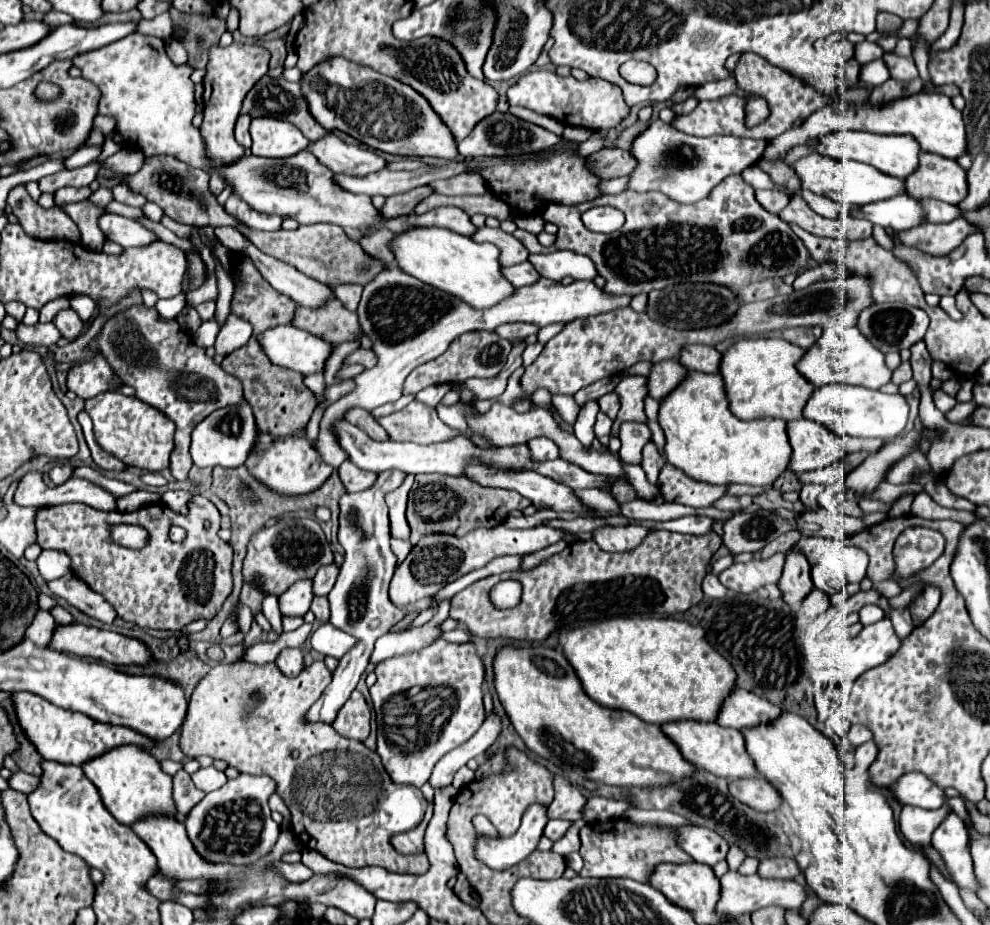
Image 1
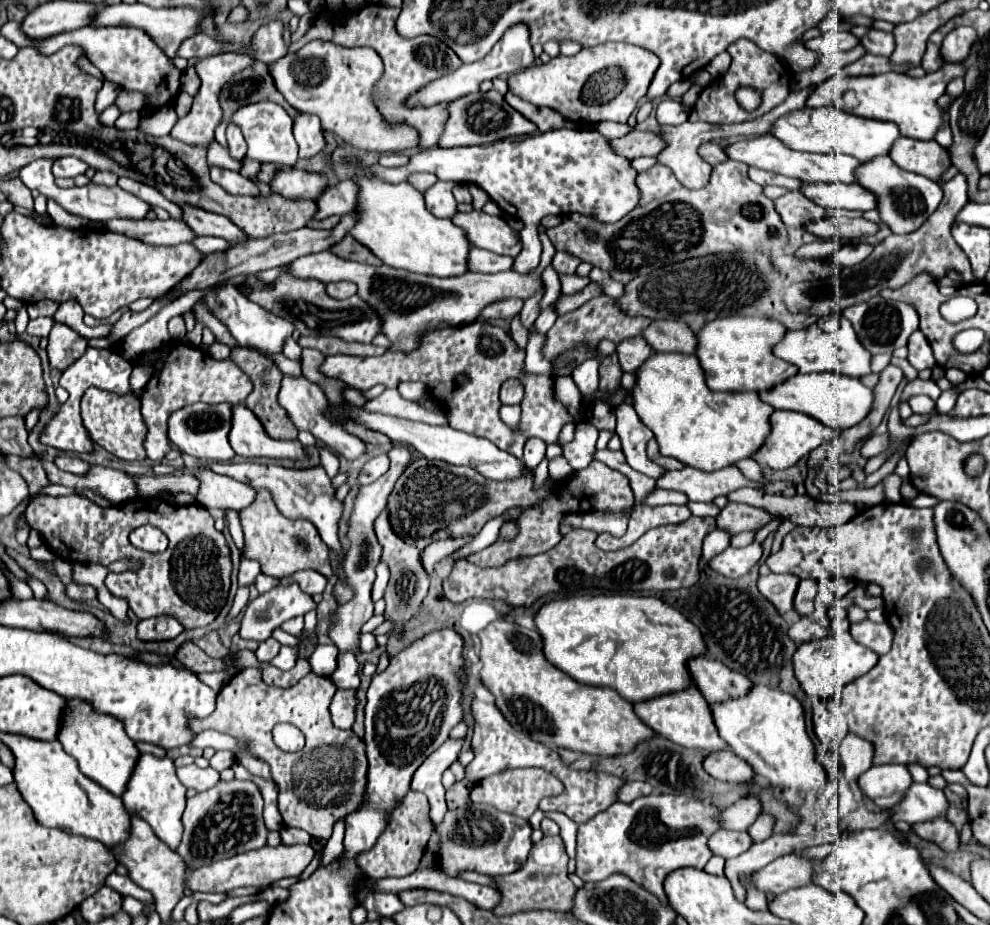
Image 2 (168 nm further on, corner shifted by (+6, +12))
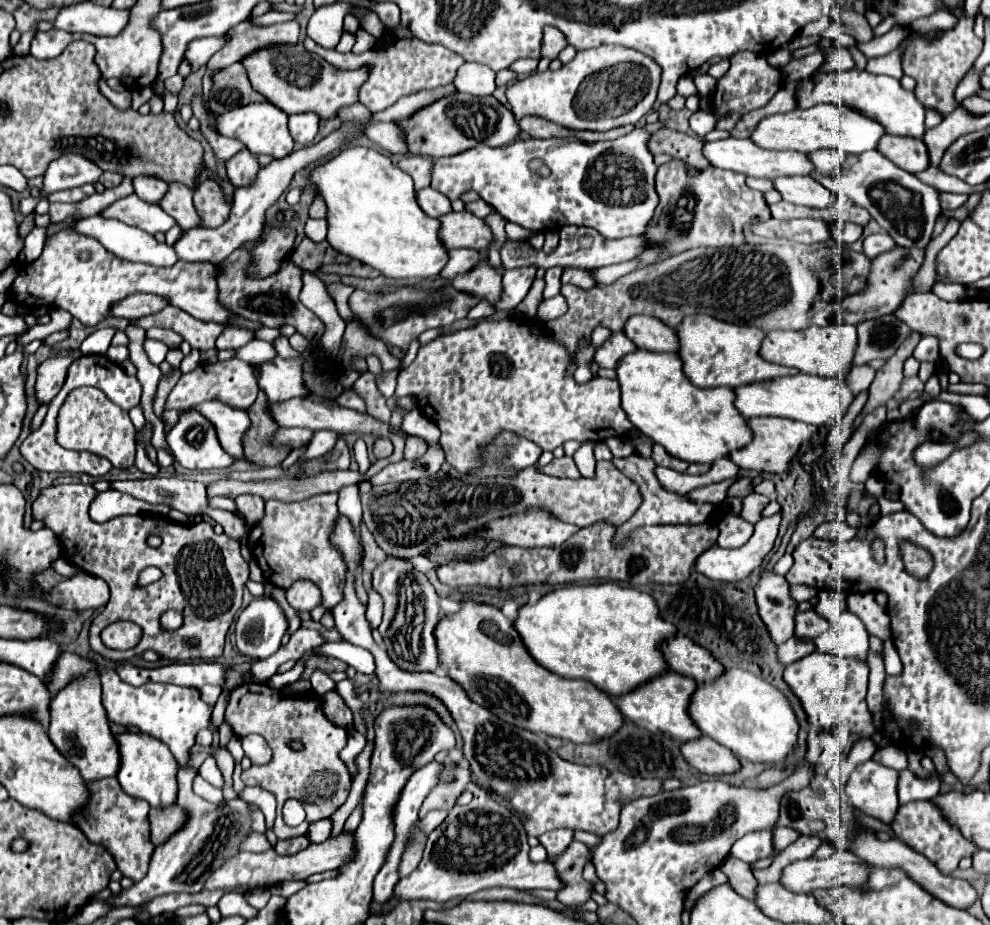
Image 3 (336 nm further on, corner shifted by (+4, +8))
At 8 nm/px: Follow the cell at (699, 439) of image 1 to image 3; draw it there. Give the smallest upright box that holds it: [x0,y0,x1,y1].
[616,350,752,464]

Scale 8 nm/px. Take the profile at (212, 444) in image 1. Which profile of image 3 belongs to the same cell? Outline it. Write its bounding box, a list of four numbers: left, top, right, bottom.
[166,412,234,470]

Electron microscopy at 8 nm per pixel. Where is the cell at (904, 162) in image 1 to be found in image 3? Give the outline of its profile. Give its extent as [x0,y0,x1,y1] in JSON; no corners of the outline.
[750,104,884,154]

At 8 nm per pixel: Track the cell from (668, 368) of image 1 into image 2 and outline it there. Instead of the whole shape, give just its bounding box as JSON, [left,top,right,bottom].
[616,336,656,374]

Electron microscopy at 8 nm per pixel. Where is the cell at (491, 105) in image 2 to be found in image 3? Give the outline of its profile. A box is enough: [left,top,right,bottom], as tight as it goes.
[396,92,520,158]

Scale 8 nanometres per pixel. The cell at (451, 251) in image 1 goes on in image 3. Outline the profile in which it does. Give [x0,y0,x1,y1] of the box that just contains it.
[310,146,446,278]

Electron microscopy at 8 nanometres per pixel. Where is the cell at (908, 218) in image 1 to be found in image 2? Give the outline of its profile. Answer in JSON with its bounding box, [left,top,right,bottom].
[800,184,876,210]

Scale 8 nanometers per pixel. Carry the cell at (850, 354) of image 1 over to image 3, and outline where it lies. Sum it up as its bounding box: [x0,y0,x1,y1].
[760,323,856,378]

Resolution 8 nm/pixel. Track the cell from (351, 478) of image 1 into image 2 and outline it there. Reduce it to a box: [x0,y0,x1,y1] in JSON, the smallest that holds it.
[358,454,388,486]

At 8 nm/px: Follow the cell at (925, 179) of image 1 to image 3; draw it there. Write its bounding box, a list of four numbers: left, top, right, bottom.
[878,134,928,172]

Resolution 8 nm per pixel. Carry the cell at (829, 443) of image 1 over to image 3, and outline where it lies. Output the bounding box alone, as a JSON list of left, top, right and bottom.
[728,418,816,474]

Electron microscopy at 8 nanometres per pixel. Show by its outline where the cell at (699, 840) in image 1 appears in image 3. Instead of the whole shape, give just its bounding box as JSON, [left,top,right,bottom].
[730,830,778,864]

